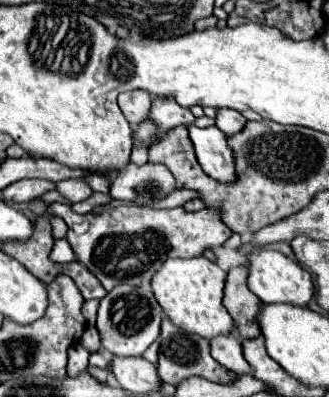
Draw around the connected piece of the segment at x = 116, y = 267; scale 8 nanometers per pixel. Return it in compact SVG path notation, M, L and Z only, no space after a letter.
M51 203L47 209L53 215L61 217L69 225L67 241L71 243L77 259L101 281L101 285L107 291L111 291L119 283L129 283L135 287L139 287L141 283L149 283L165 259L169 259L169 257L201 257L203 251L221 247L233 235L233 231L227 229L227 225L223 225L223 221L219 217L219 207L203 209L197 213L187 213L183 207L149 209L149 207L139 207L139 205L123 205L123 207L103 211L101 215L93 215L93 213L79 215L79 213L73 213L69 209L69 205L65 205L65 203Z

